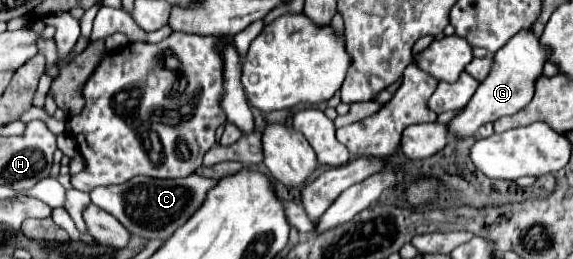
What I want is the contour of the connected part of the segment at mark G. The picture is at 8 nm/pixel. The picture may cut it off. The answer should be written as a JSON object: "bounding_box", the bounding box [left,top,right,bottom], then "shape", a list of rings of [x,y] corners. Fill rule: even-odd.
{"bounding_box":[447,31,545,139],"shape":[[[521,31],[521,35],[515,35],[505,49],[501,49],[497,55],[493,55],[493,71],[489,77],[477,87],[471,101],[447,123],[447,131],[455,139],[467,139],[479,131],[485,123],[495,123],[499,117],[513,115],[521,111],[531,99],[533,99],[533,83],[541,75],[543,63],[545,63],[545,51],[539,47],[539,39],[531,31]]]}

